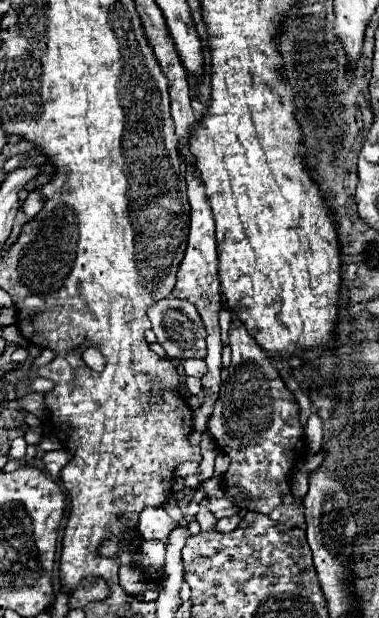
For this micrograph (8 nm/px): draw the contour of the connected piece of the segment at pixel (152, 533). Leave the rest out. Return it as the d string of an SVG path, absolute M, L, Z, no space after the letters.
M146 507L140 513L138 531L140 531L142 539L146 539L146 541L158 539L166 545L168 537L170 537L170 531L174 527L176 527L176 521L172 521L170 515L162 507Z

